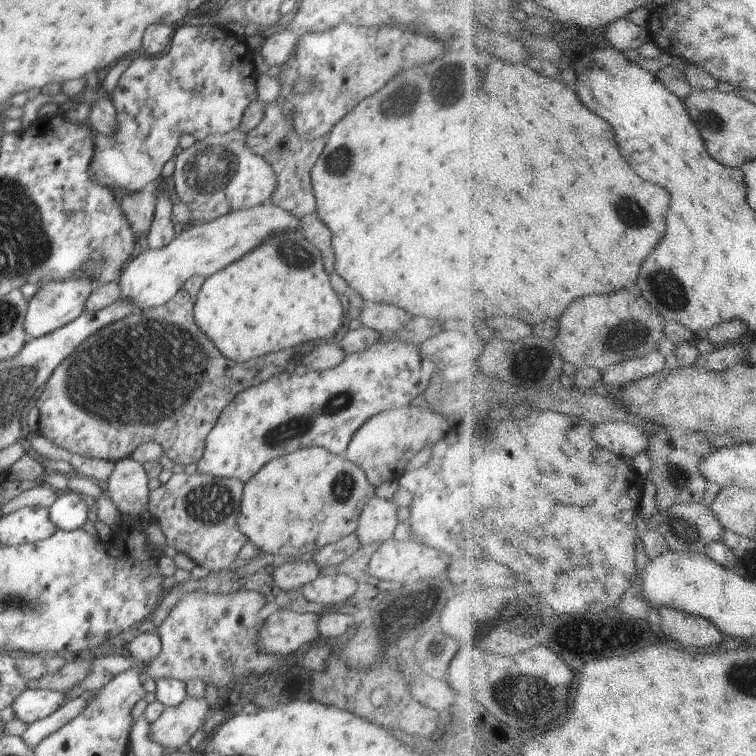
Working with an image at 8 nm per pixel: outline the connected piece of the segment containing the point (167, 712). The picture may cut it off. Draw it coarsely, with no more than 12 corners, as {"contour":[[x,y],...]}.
{"contour":[[206,697],[165,707],[148,734],[167,754],[187,747],[211,710]]}

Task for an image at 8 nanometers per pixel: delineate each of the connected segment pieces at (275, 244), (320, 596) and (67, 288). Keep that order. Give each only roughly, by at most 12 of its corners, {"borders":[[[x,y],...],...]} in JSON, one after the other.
{"borders":[[[276,234],[205,279],[196,324],[240,363],[333,340],[320,250]],[[319,575],[301,587],[316,604],[340,604],[358,588],[355,575]],[[98,280],[39,281],[24,330],[40,338],[78,318]]]}

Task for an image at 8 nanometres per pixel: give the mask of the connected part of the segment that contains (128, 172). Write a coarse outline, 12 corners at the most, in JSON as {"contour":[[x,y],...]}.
{"contour":[[182,25],[108,95],[90,176],[124,194],[162,179],[180,136],[238,129],[254,53]]}

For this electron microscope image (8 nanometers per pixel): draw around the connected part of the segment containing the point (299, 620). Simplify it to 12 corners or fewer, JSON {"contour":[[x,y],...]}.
{"contour":[[286,608],[260,630],[259,652],[290,658],[321,643],[316,613]]}

